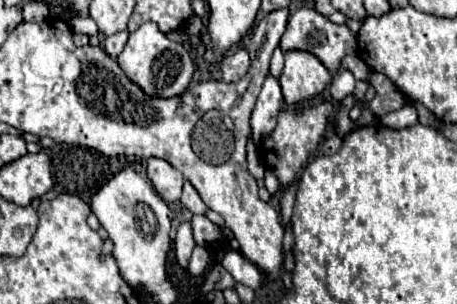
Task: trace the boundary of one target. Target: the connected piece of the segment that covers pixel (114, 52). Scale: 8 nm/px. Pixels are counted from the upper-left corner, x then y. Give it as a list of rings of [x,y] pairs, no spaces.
[[[127,29],[125,31],[119,31],[119,33],[111,35],[111,37],[107,37],[105,39],[105,45],[103,45],[105,53],[111,55],[113,59],[117,59],[117,55],[123,51],[123,45],[127,43],[127,37],[129,37],[129,31]]]

